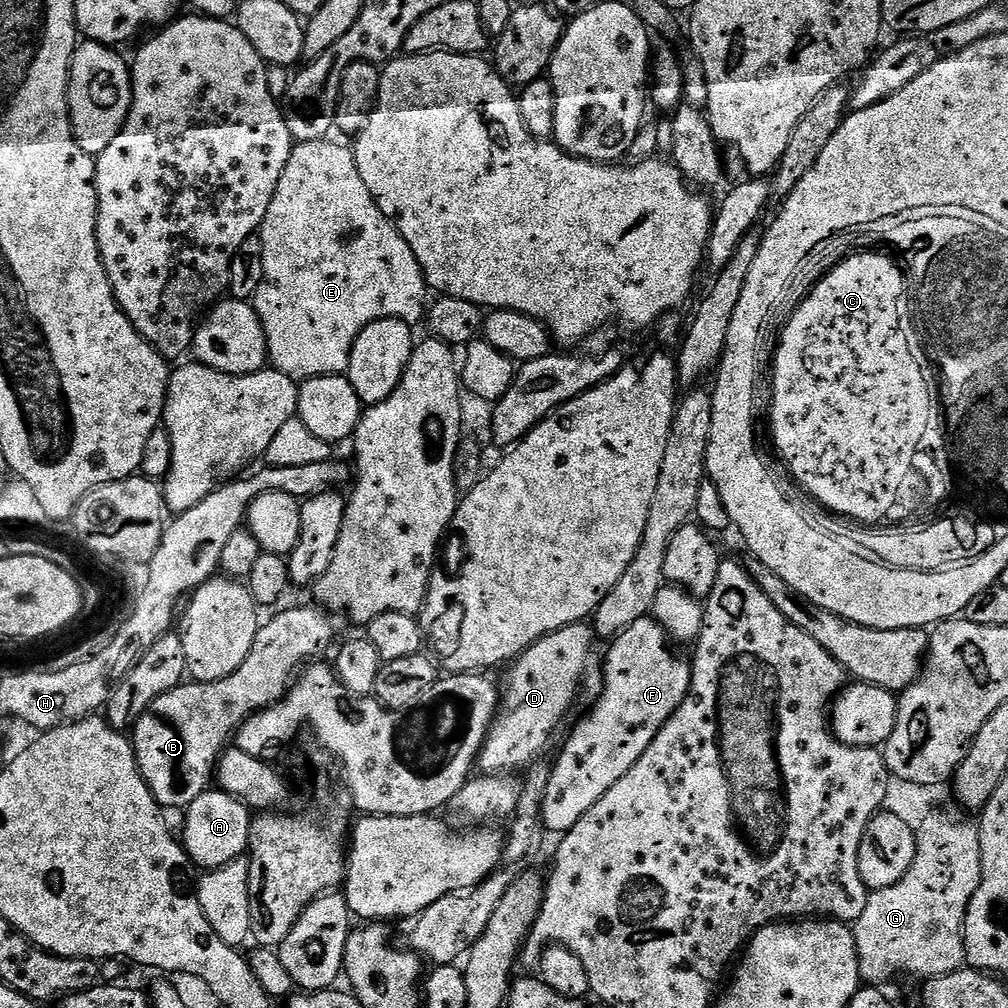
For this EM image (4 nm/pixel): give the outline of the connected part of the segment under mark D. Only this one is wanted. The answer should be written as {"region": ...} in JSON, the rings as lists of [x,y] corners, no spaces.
{"region":[[[591,623],[571,624],[549,636],[542,637],[527,648],[521,656],[511,661],[508,672],[508,685],[502,688],[502,703],[497,711],[496,719],[488,730],[484,745],[480,748],[478,768],[481,773],[491,774],[497,770],[520,770],[532,764],[540,756],[549,751],[548,743],[552,735],[560,728],[560,723],[568,716],[572,703],[576,700],[580,688],[595,693],[602,684],[602,652],[596,649],[598,637]]]}

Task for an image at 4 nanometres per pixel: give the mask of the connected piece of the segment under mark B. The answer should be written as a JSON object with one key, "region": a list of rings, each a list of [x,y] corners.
{"region":[[[319,607],[288,608],[277,614],[273,620],[265,619],[260,625],[251,654],[238,666],[234,674],[224,680],[214,682],[185,682],[174,690],[162,694],[150,706],[142,718],[138,718],[135,728],[131,729],[130,739],[136,755],[136,765],[146,782],[146,786],[154,794],[154,798],[165,810],[180,808],[186,810],[203,792],[213,787],[216,766],[221,756],[233,743],[236,731],[248,721],[253,712],[270,708],[288,695],[289,688],[297,679],[298,673],[306,662],[315,661],[332,644],[336,636],[336,628],[332,625],[333,617]]]}

